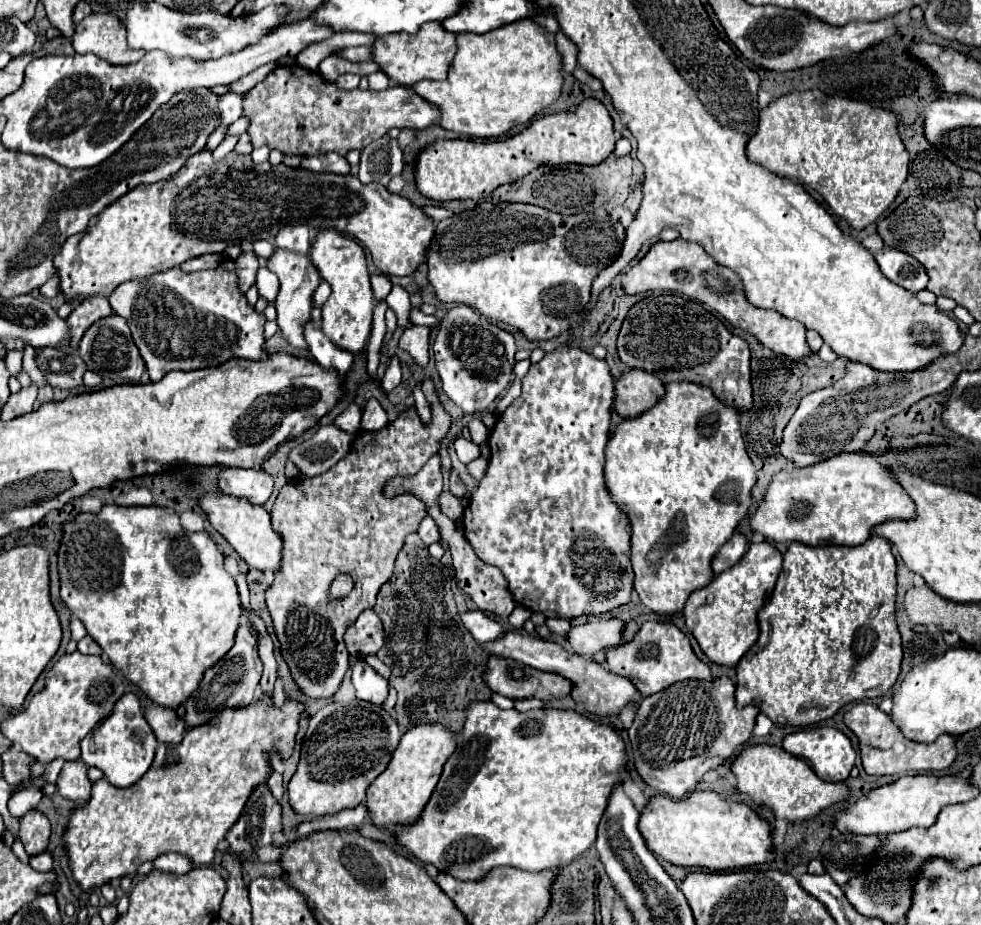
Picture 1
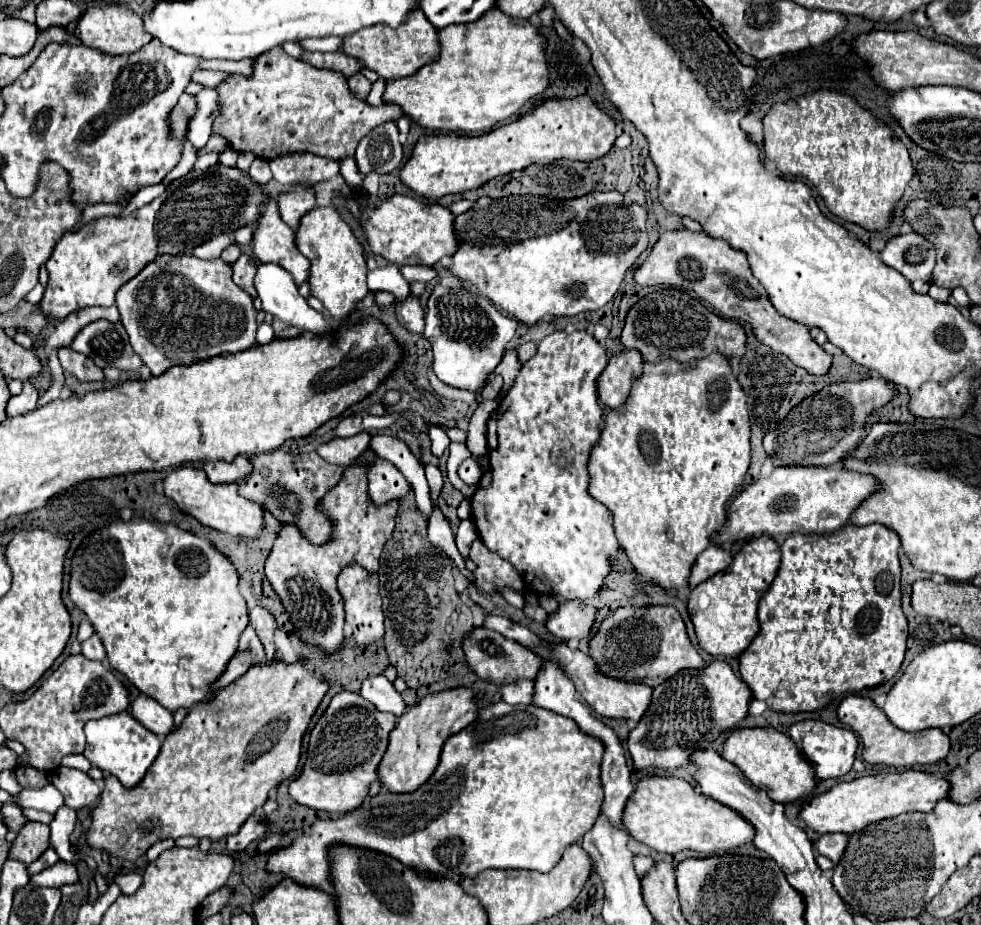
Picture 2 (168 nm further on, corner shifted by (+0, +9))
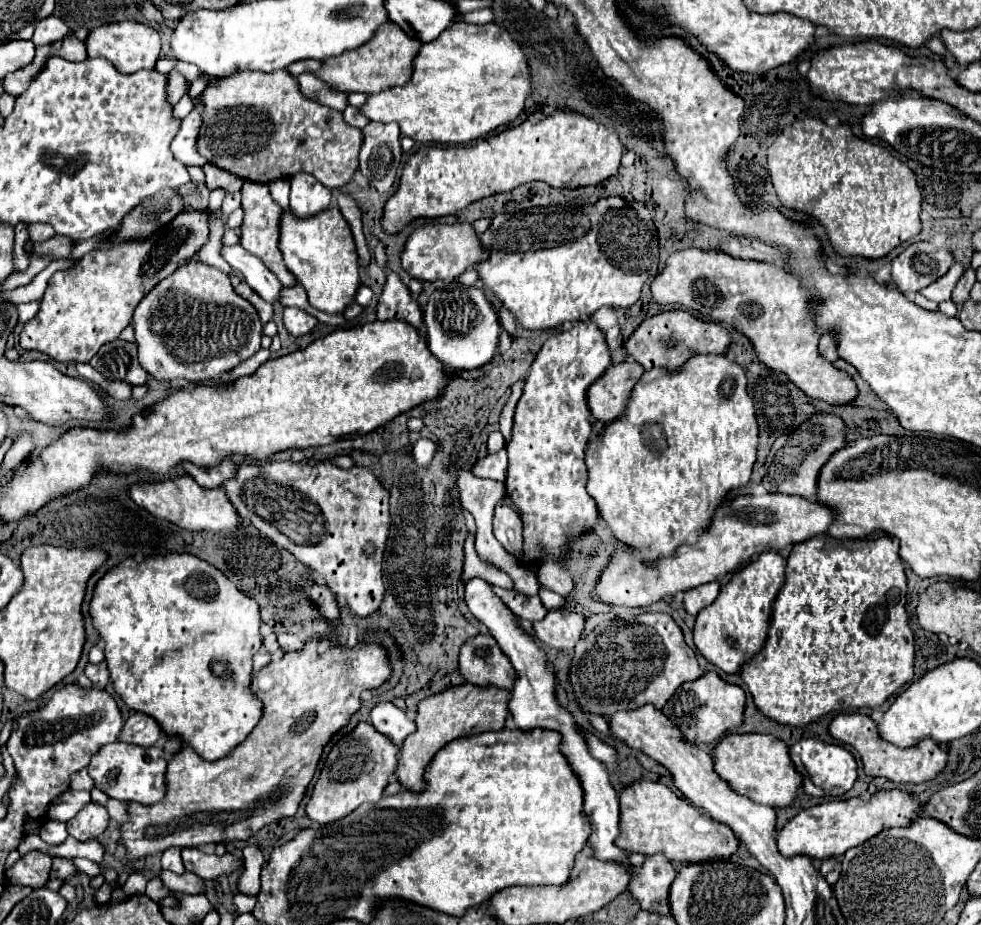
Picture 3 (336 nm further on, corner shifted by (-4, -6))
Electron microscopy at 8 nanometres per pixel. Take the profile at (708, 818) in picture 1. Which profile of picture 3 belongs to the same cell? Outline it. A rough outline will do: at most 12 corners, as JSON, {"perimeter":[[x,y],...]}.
{"perimeter":[[662,783],[618,797],[614,843],[702,863],[738,839]]}

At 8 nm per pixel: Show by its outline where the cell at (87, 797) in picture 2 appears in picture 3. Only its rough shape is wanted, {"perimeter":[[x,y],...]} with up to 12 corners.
{"perimeter":[[88,803],[68,821],[78,841],[96,839],[108,827],[108,811]]}

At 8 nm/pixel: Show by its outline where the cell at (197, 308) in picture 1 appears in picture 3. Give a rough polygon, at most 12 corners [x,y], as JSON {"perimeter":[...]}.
{"perimeter":[[178,267],[132,319],[158,381],[216,379],[260,349],[230,277]]}

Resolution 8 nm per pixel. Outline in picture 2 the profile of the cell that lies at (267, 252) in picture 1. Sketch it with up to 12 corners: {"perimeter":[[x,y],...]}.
{"perimeter":[[244,226],[234,232],[240,246],[248,246],[254,236],[254,226]]}

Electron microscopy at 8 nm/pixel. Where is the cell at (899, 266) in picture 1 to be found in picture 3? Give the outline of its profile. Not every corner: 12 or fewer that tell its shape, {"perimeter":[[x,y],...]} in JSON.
{"perimeter":[[916,241],[892,261],[892,279],[914,295],[940,279],[950,249]]}

